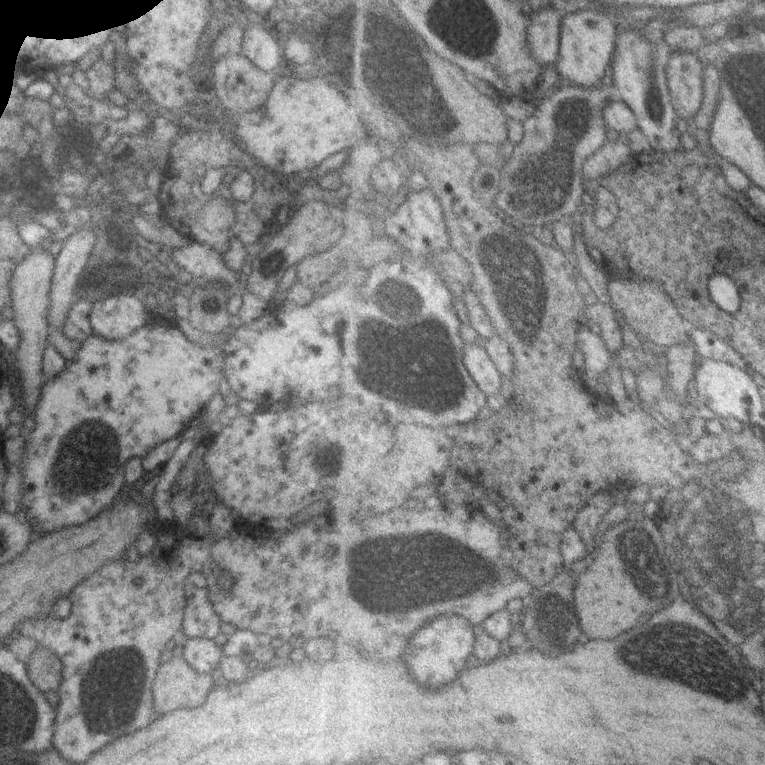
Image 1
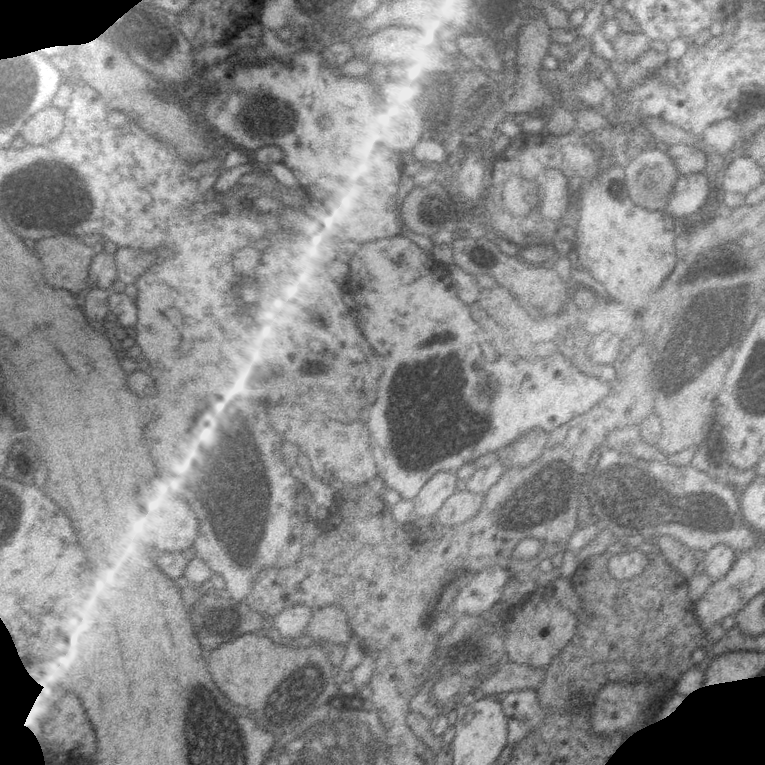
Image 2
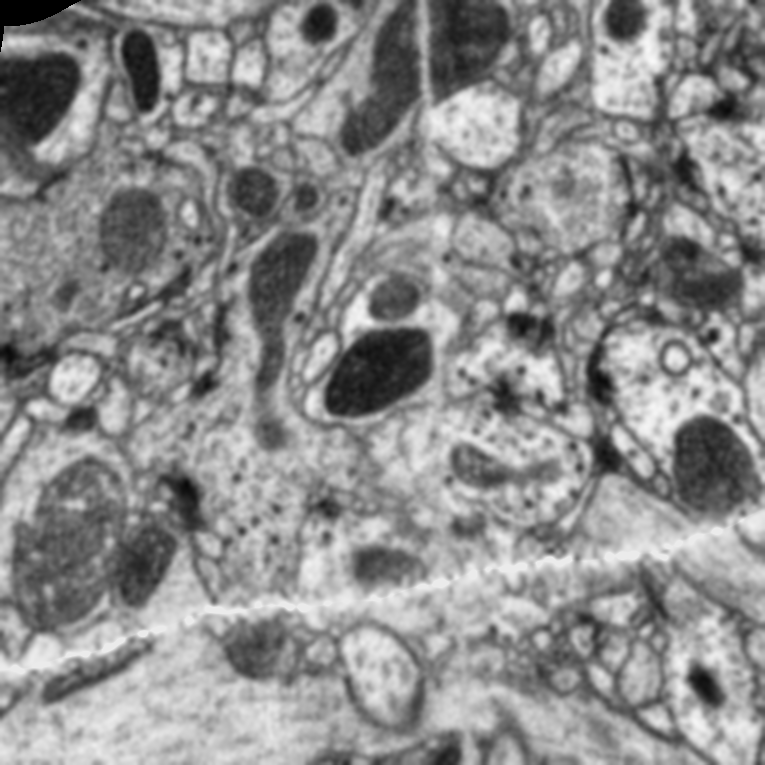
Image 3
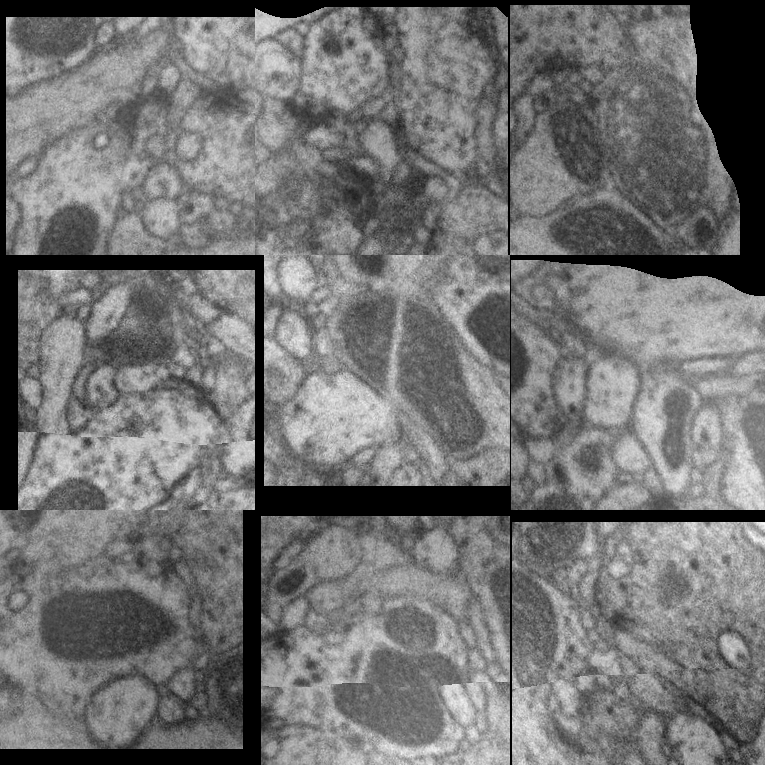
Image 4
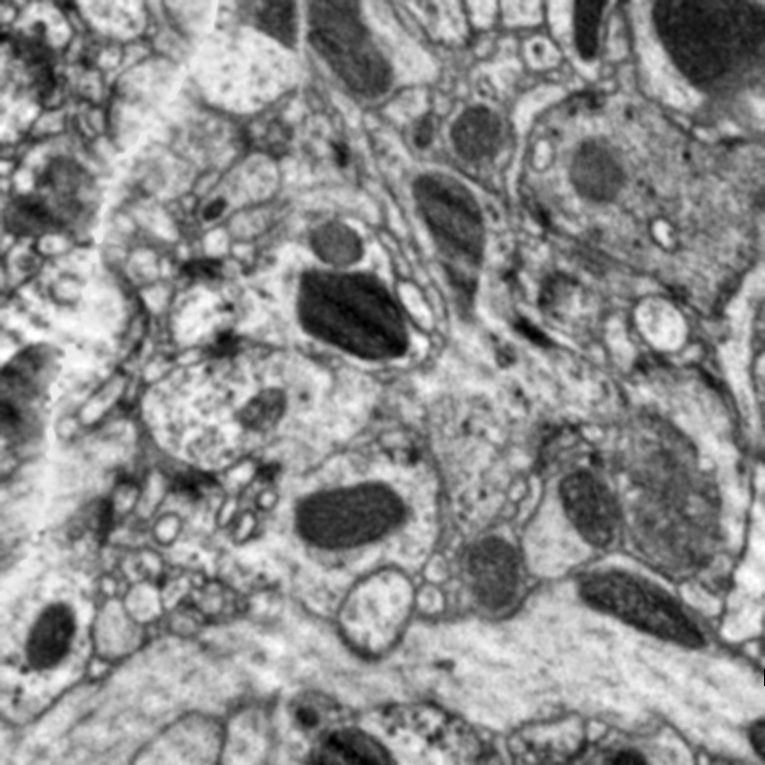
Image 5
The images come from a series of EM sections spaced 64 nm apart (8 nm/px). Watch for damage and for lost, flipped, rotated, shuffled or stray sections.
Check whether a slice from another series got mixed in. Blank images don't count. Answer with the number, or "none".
none

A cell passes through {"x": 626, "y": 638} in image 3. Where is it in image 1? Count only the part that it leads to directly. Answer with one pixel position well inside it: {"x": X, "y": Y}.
{"x": 200, "y": 655}

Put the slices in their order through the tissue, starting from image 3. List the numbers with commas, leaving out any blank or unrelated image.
3, 5, 4, 1, 2

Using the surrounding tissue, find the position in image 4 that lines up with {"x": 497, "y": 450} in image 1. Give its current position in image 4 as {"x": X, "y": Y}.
{"x": 198, "y": 510}

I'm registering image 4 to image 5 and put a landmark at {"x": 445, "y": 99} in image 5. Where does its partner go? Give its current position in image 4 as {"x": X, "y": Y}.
{"x": 523, "y": 491}

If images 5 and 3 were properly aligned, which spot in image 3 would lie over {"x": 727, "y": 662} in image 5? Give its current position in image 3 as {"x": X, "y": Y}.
{"x": 24, "y": 716}

